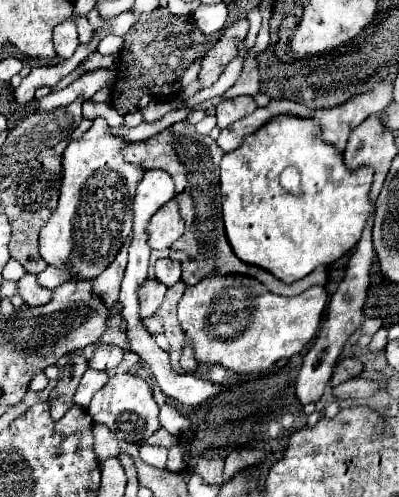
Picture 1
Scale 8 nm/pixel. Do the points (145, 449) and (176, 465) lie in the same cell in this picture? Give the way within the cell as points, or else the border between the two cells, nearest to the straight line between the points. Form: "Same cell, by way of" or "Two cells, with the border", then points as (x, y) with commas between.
Two cells, with the border (166, 469), (167, 455), (169, 450)

